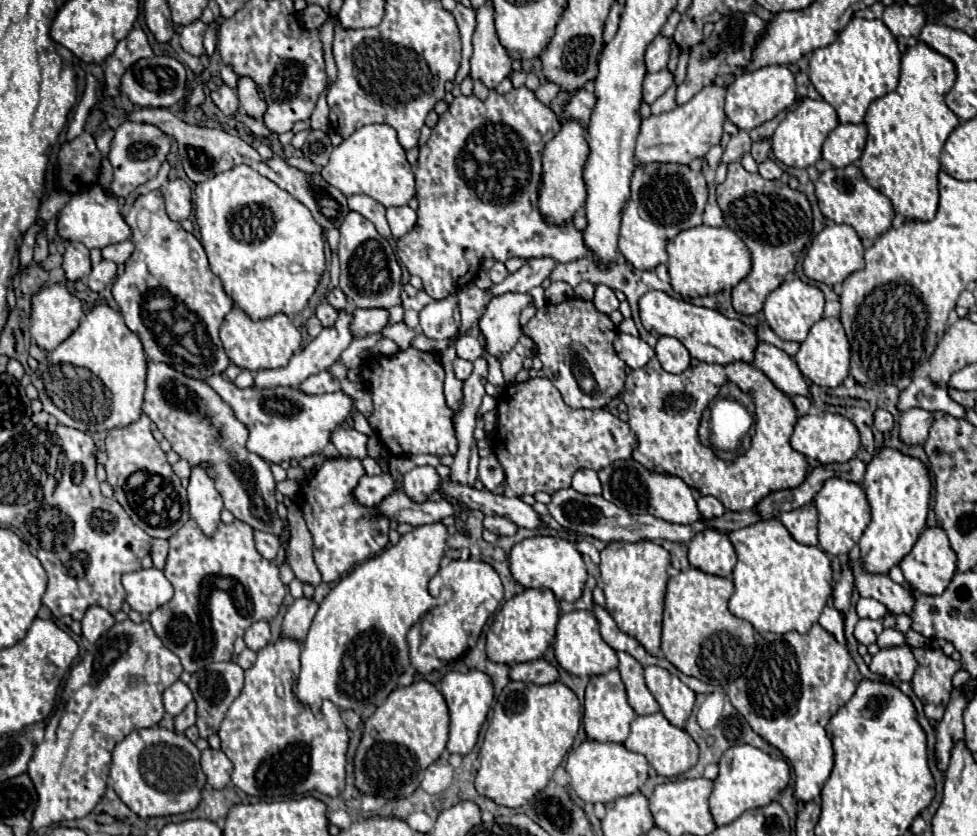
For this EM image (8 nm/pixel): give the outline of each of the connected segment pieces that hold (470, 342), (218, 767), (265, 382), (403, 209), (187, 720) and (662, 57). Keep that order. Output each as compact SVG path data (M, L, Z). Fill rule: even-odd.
M462 336L456 342L456 350L458 350L460 358L470 360L470 362L474 362L476 358L482 356L482 346L480 346L480 342L474 336Z
M206 748L202 752L200 764L202 764L202 770L208 778L208 784L212 784L214 788L224 788L230 782L230 772L232 772L234 766L222 750Z
M340 310L338 312L338 320L334 322L334 326L330 328L322 328L322 332L318 334L318 338L314 338L304 350L296 352L288 366L284 368L276 368L276 370L260 370L254 374L254 388L262 390L262 388L276 388L276 386L292 386L292 388L298 388L300 382L304 382L308 376L312 374L318 374L322 370L328 370L336 360L338 356L342 354L342 350L346 350L346 346L352 342L352 332L350 332L350 322L352 322L352 312L350 310Z
M396 206L396 208L386 208L386 220L390 224L392 236L400 238L404 236L408 230L412 230L412 226L416 224L416 212L410 206Z
M190 702L178 716L176 716L176 732L184 732L196 722L196 702Z
M658 34L650 46L646 48L646 68L648 72L658 72L664 70L670 58L670 38Z

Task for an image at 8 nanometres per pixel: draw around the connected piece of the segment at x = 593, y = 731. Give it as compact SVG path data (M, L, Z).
M618 668L606 674L592 676L586 686L586 704L584 704L584 718L582 718L588 738L598 740L598 742L624 742L630 732L632 718L636 718L636 712L628 704L626 688L624 688Z

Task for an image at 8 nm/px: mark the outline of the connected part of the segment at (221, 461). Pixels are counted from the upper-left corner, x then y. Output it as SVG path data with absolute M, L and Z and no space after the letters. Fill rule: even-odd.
M150 360L142 412L158 426L164 438L180 458L190 462L190 466L200 462L208 464L210 474L216 478L216 490L220 490L224 506L234 518L244 520L254 530L280 536L284 520L276 512L276 482L270 464L246 450L246 426L234 418L230 406L206 382L188 378L162 362L156 364Z

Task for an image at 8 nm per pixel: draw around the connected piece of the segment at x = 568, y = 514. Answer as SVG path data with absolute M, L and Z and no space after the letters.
M562 488L550 494L550 502L546 504L550 516L568 530L604 540L604 542L614 542L614 540L624 540L624 542L638 542L638 540L676 540L676 542L690 542L692 536L700 530L706 530L704 522L694 522L694 524L670 524L666 520L660 520L652 514L628 514L628 510L604 500L602 496L586 496L576 492L574 488Z

